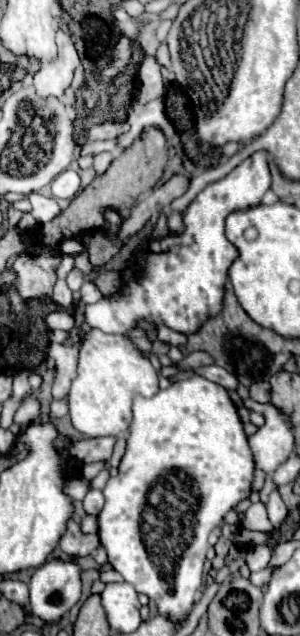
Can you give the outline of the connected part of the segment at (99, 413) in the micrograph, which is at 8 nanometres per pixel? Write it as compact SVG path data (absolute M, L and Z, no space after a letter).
M90 328L82 340L78 376L70 388L70 418L78 432L94 436L118 436L132 422L132 400L136 396L154 396L158 392L158 374L148 356L144 356L126 334L104 334Z

